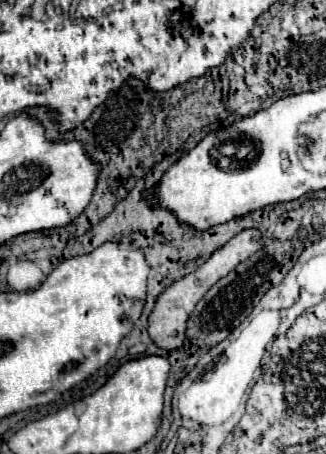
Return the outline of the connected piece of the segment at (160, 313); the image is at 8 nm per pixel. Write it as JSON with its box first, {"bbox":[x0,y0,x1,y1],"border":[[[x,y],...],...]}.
{"bbox":[149,229,263,351],"border":[[[245,229],[241,233],[237,233],[229,243],[225,243],[225,247],[219,247],[197,271],[185,275],[183,279],[175,281],[171,287],[167,287],[155,301],[155,307],[149,315],[149,337],[151,341],[165,349],[165,351],[171,351],[171,349],[177,349],[183,345],[183,339],[185,339],[185,323],[187,323],[187,317],[191,315],[191,311],[195,309],[197,301],[211,289],[211,285],[215,285],[221,277],[225,277],[229,271],[233,271],[241,261],[245,261],[249,255],[253,255],[255,251],[259,251],[263,247],[263,237],[257,229]]]}

